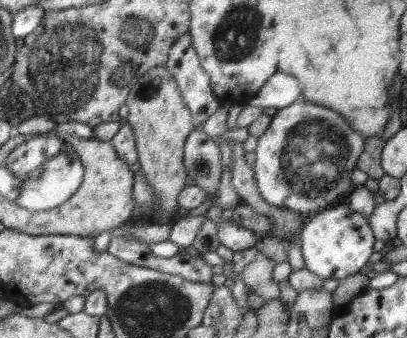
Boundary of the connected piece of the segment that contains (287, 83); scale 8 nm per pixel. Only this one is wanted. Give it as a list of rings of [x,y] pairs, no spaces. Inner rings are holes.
[[[278,71],[264,82],[248,104],[260,108],[274,107],[279,110],[288,107],[301,97],[302,88],[299,81],[289,73]]]

